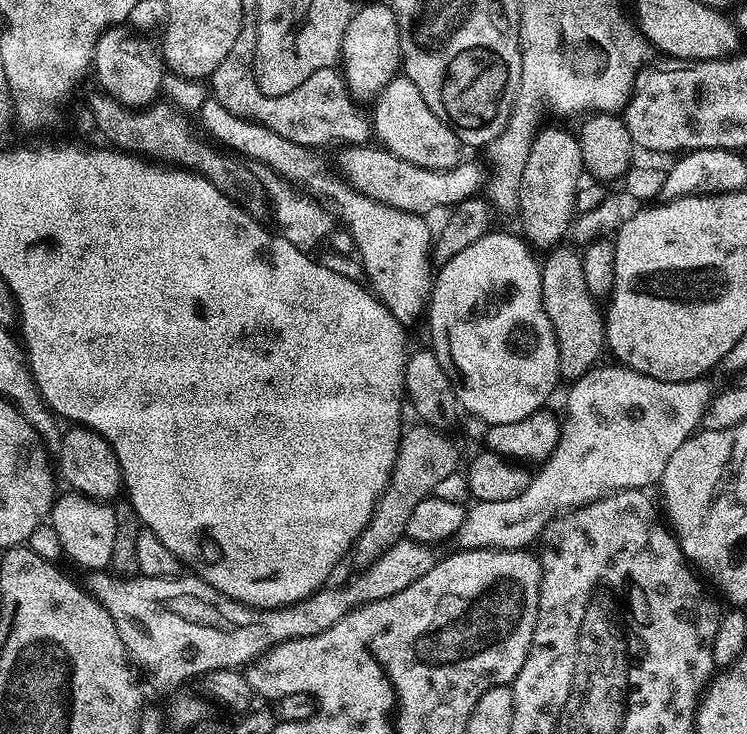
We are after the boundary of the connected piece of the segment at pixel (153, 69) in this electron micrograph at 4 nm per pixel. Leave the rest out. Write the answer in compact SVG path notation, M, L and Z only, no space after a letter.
M115 26L101 33L92 55L92 68L96 80L107 95L113 96L119 104L133 110L147 107L161 95L166 79L166 65L161 53L151 44L149 37L137 34L131 27Z

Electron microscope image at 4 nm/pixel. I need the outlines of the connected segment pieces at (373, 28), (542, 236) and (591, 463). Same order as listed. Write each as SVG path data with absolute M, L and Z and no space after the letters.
M391 3L364 4L355 9L342 42L342 75L357 101L371 101L401 71L400 31Z
M541 127L532 137L532 149L520 175L518 197L518 216L524 219L523 235L529 245L548 250L557 245L562 236L569 235L576 191L582 184L580 172L584 171L580 141L573 133L571 136L564 128Z
M601 363L591 368L584 376L571 381L568 401L564 404L564 416L560 425L558 446L539 465L531 477L526 490L516 498L504 502L476 502L466 512L466 523L459 533L458 540L464 548L522 548L543 537L544 529L551 520L584 504L592 504L604 496L629 490L648 490L659 485L664 476L666 462L682 442L686 442L701 427L704 415L712 398L718 392L708 376L682 382L662 382L638 374L632 368L619 363Z

